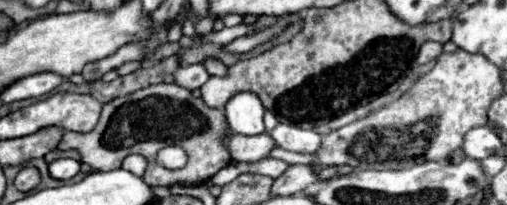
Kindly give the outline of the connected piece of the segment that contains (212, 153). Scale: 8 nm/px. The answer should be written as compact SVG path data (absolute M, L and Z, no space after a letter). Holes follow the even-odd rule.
M154 84L146 86L142 90L136 90L134 94L114 98L104 104L100 120L94 130L82 134L82 132L64 132L58 148L60 150L78 150L80 152L80 162L90 164L94 170L116 170L120 168L122 160L128 154L140 154L148 160L148 168L144 178L150 176L150 186L172 186L172 184L202 184L208 178L212 178L218 170L228 166L232 162L230 150L222 146L222 134L230 134L230 128L226 126L224 110L214 110L202 102L202 98L194 98L190 90L180 88L178 84ZM164 146L182 146L184 152L188 154L188 164L180 170L168 170L156 162L156 152Z

